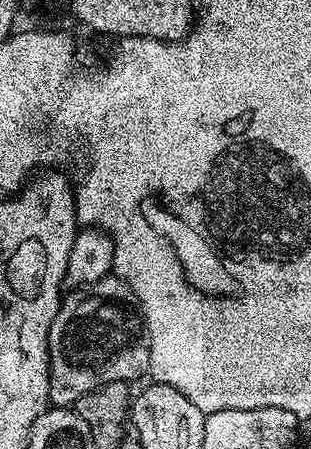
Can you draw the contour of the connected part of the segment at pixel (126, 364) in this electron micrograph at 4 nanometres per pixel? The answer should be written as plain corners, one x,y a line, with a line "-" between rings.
113,273
102,277
102,281
94,281
94,285
73,290
71,294
66,303
72,306
72,311
61,309
48,334
48,402
53,407
72,407
83,395
102,385
128,383
148,370
149,337
143,314
135,306
128,307
128,302
131,304
134,299
128,282

